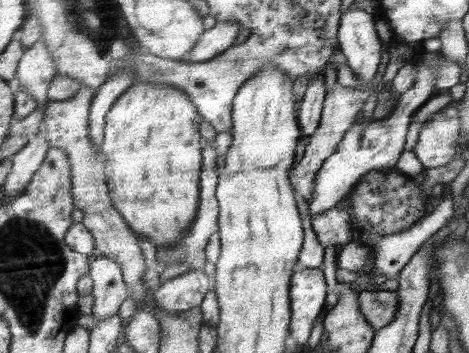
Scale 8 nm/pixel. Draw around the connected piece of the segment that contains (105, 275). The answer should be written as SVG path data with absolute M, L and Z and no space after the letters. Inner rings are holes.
M101 255L92 262L91 277L94 279L95 297L92 315L97 319L109 319L118 315L121 303L129 296L129 287L123 279L122 268L115 260Z

